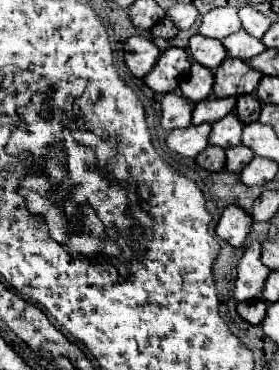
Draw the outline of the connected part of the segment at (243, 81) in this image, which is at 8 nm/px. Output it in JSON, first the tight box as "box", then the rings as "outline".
{"box":[214,59,262,97],"outline":[[[224,59],[220,67],[214,71],[214,97],[240,97],[254,93],[262,73],[248,67],[244,61],[228,61]]]}

